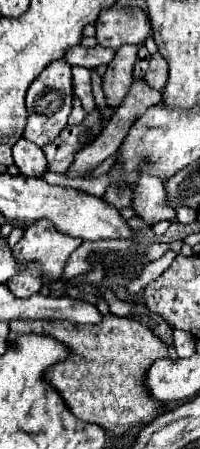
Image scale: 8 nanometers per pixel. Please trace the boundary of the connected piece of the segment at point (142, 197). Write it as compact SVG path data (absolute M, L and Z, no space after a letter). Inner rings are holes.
M140 176L134 188L134 210L146 222L156 224L160 220L176 220L176 210L166 206L164 184L154 176Z

